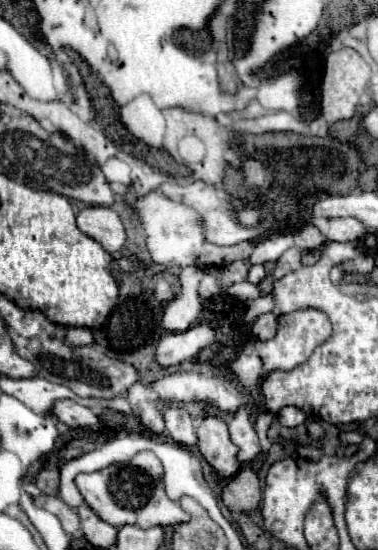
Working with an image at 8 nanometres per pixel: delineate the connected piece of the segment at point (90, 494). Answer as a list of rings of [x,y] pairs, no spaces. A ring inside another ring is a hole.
[[[139,452],[127,464],[115,464],[91,474],[79,474],[75,478],[79,492],[83,494],[85,502],[109,524],[121,528],[125,524],[137,524],[139,528],[153,528],[153,526],[175,526],[189,516],[183,512],[179,504],[167,498],[163,490],[163,466],[153,452]]]

